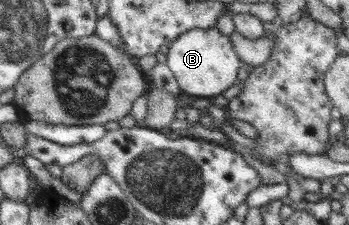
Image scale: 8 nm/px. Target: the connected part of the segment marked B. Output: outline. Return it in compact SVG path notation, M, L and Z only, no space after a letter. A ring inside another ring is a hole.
M194 28L182 35L179 35L170 45L167 54L166 66L174 74L182 94L187 94L191 97L206 97L213 98L218 94L222 94L231 85L236 83L237 75L243 62L237 57L235 49L231 44L230 38L227 35L222 35L219 29L198 29Z

